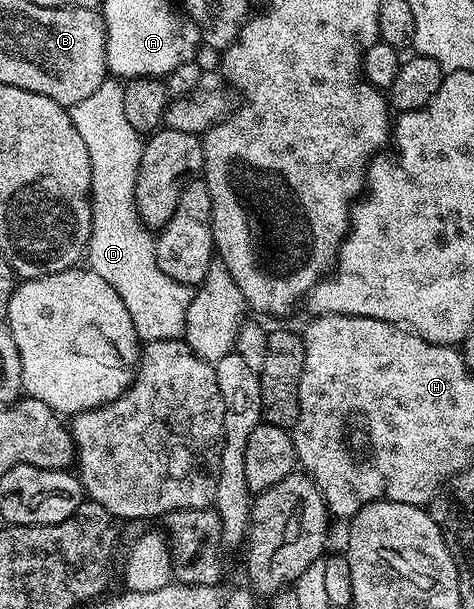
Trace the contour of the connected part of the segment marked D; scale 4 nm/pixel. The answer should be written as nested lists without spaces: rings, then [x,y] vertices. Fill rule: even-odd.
[[[102,90],[96,96],[87,98],[83,102],[72,105],[68,109],[71,122],[75,126],[75,130],[79,130],[79,138],[83,138],[83,143],[87,145],[87,154],[91,158],[91,194],[89,201],[91,202],[91,230],[89,231],[89,246],[87,249],[87,267],[95,274],[99,274],[99,278],[103,278],[103,282],[115,290],[115,294],[119,294],[119,298],[123,298],[123,306],[127,306],[127,314],[131,314],[131,322],[137,331],[137,339],[141,342],[151,340],[179,340],[184,337],[185,323],[187,322],[188,307],[191,306],[194,296],[194,289],[188,284],[180,284],[175,282],[175,278],[167,278],[167,274],[163,274],[163,270],[159,270],[159,262],[155,258],[155,246],[157,241],[154,233],[145,227],[145,223],[137,216],[137,207],[135,206],[135,178],[139,170],[139,162],[141,161],[141,150],[143,147],[142,133],[137,132],[130,122],[127,122],[126,111],[123,110],[123,102],[121,96],[117,92],[109,92]]]

